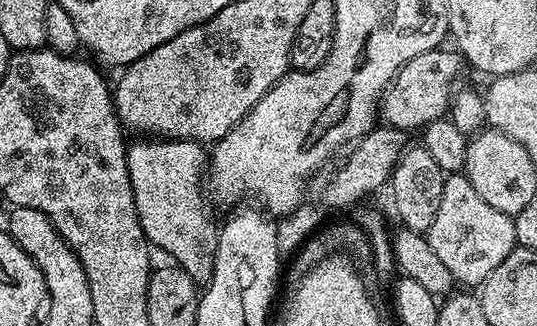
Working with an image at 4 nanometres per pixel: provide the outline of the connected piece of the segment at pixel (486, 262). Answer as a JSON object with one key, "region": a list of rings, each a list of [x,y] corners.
{"region":[[[463,174],[446,175],[443,199],[439,201],[439,211],[435,213],[435,222],[431,222],[427,239],[431,250],[435,250],[435,255],[461,286],[484,284],[495,266],[499,266],[499,262],[503,262],[503,258],[518,247],[513,217],[483,202],[475,186],[471,186]]]}

